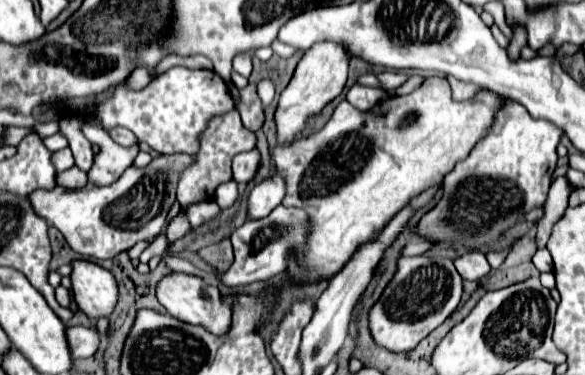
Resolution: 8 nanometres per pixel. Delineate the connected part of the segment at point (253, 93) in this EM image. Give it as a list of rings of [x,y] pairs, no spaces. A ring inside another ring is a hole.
[[[249,83],[241,89],[241,99],[237,103],[237,111],[241,113],[241,121],[249,131],[257,131],[263,125],[263,107],[257,97],[257,85]]]

